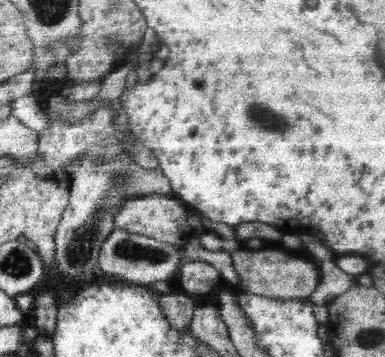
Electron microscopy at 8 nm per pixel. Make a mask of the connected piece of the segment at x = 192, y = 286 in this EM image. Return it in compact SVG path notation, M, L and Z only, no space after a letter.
M204 261L185 263L179 270L177 284L190 292L192 297L203 296L208 300L216 285L222 281L219 271Z

